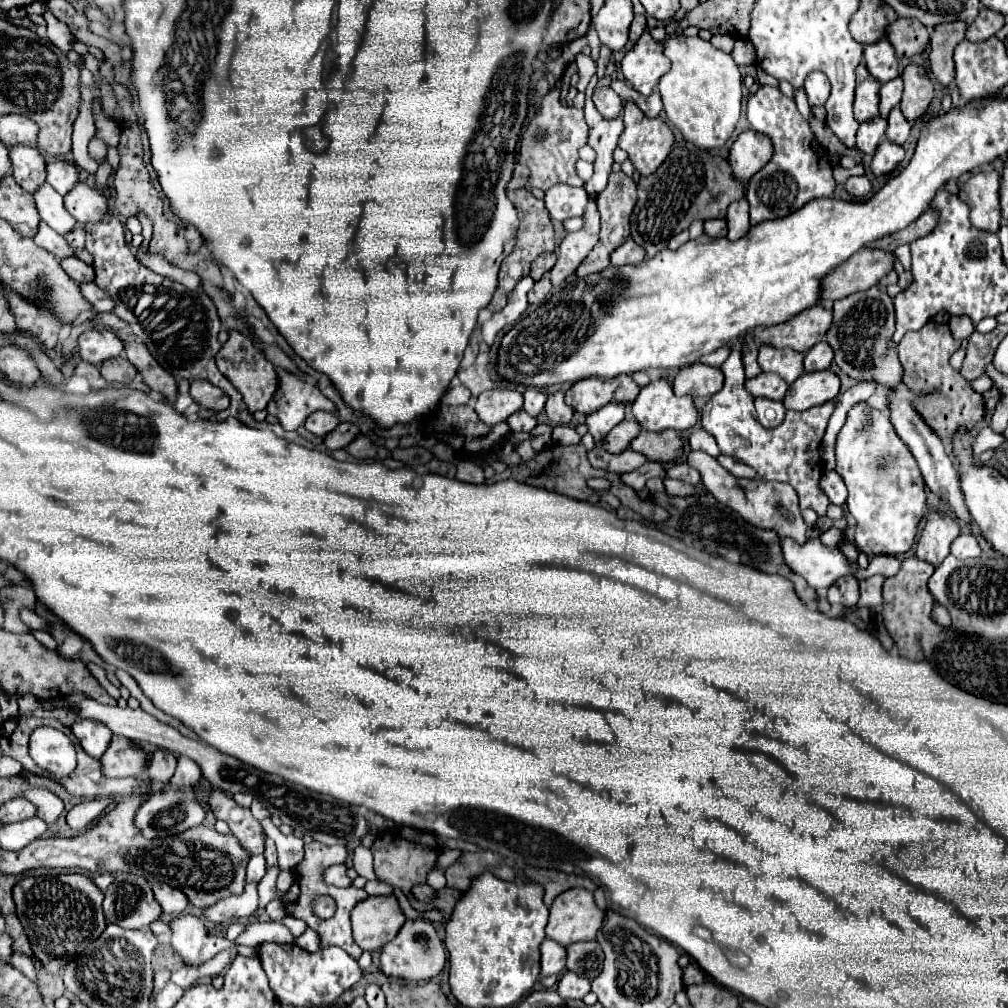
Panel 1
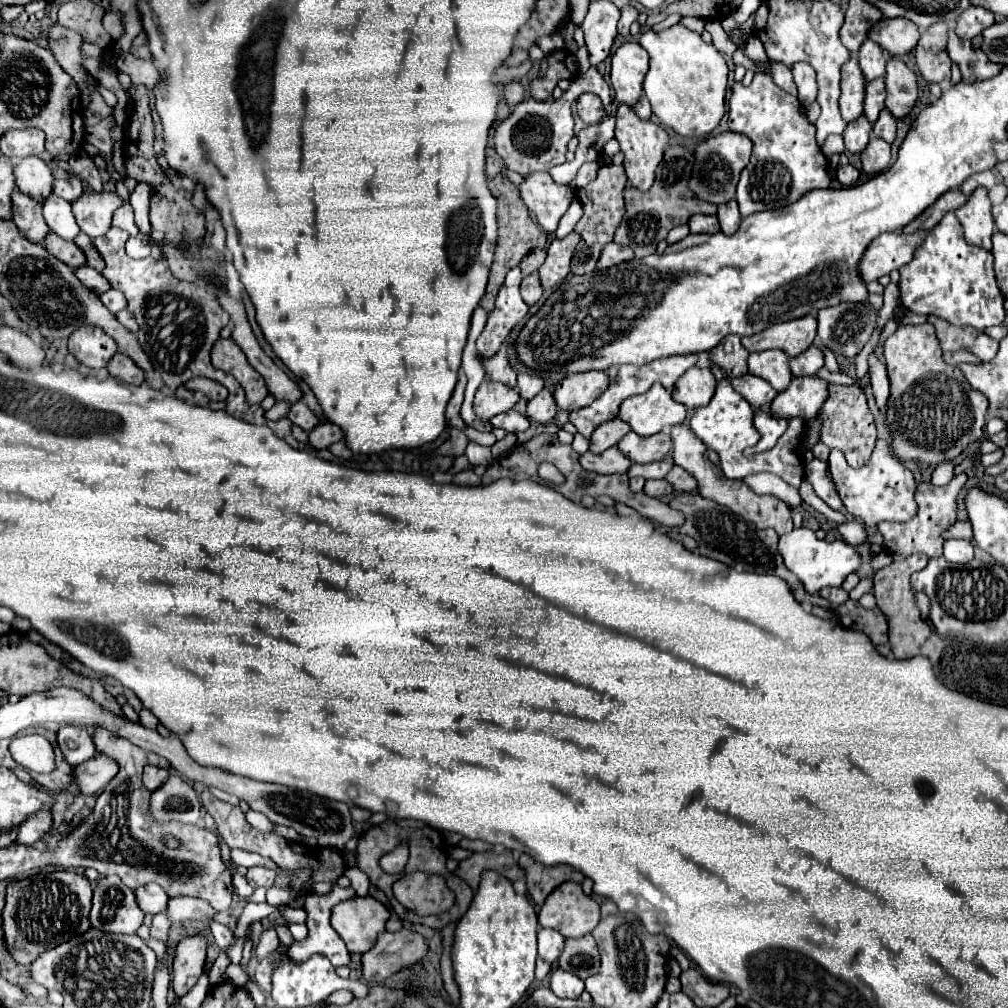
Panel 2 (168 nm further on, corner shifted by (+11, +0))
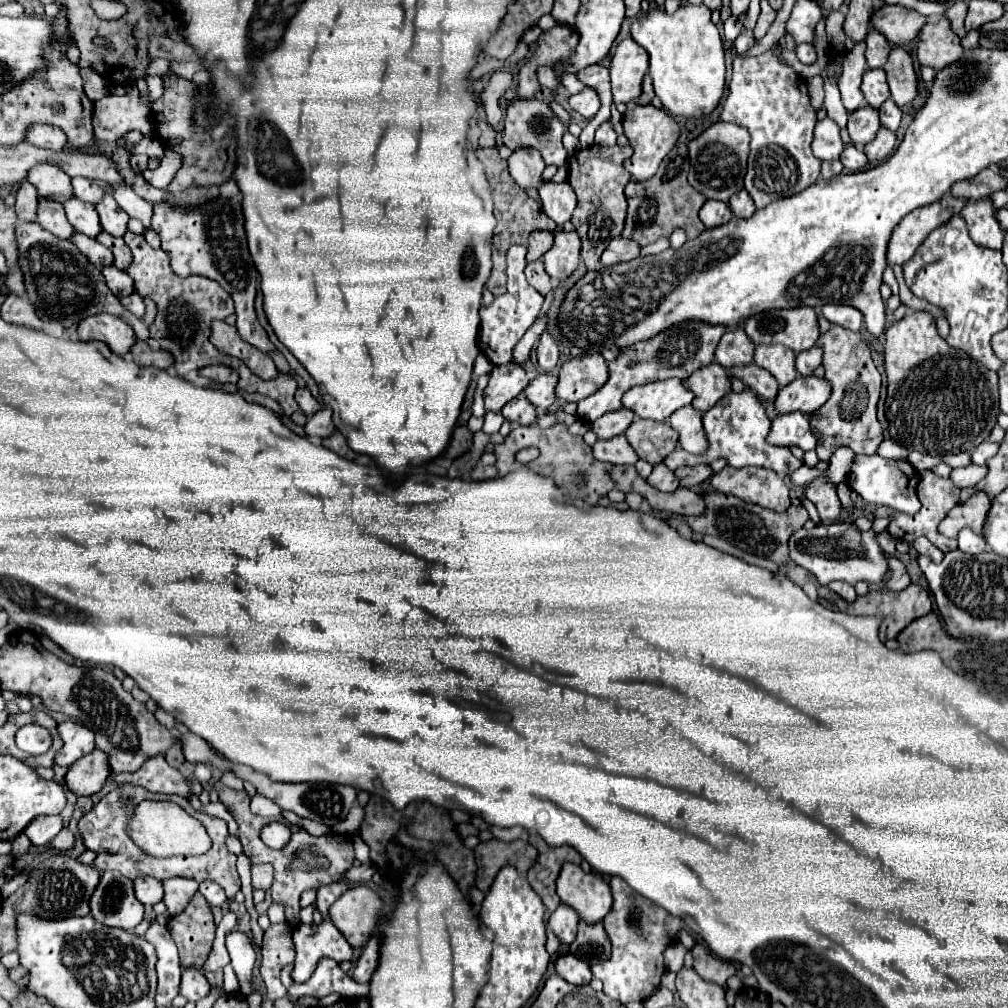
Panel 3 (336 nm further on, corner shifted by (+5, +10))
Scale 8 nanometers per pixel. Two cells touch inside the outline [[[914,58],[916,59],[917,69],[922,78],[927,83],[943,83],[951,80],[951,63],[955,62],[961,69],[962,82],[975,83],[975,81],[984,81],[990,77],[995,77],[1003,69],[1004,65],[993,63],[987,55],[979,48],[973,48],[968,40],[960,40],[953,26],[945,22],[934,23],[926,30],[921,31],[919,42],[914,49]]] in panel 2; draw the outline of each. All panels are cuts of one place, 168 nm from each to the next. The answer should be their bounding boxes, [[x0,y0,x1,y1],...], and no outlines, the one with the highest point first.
[[914,22,951,83],[946,26,1004,83]]

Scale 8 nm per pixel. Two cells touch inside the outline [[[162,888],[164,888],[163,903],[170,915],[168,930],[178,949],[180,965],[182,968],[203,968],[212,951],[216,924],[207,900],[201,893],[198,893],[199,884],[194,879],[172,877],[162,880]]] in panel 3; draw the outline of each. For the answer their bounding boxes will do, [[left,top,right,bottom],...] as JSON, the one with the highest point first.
[[162,877,199,918],[168,893,216,968]]

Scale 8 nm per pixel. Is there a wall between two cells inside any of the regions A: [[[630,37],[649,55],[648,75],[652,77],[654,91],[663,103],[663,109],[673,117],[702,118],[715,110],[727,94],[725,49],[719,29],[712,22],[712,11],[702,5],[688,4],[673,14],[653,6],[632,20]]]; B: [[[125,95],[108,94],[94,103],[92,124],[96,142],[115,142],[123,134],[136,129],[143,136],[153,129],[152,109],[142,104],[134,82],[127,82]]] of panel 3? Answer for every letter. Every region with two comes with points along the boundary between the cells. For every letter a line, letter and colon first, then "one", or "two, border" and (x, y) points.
A: one
B: one

